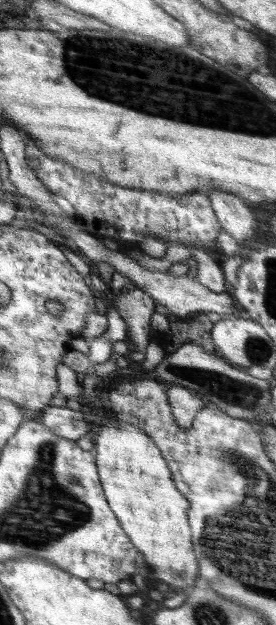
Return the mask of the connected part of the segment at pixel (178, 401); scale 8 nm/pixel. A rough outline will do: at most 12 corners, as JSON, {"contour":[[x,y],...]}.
{"contour":[[170,385],[169,405],[177,425],[189,429],[206,402],[192,390]]}

